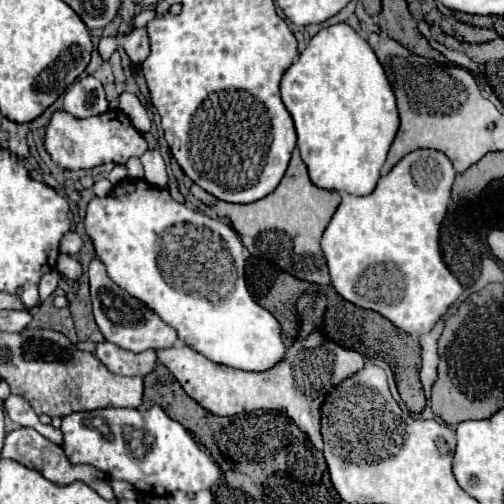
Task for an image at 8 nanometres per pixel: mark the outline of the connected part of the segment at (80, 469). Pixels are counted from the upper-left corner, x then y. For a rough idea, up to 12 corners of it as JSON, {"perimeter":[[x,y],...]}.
{"perimeter":[[34,428],[6,436],[2,458],[38,470],[46,480],[82,480],[102,498],[114,492],[100,470],[68,466],[58,444]]}

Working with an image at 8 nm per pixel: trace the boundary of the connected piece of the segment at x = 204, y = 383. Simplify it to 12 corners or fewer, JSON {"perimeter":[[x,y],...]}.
{"perimeter":[[322,296],[300,298],[298,340],[264,374],[188,346],[158,350],[216,416],[284,412],[322,450],[320,408],[364,368],[320,334]]}

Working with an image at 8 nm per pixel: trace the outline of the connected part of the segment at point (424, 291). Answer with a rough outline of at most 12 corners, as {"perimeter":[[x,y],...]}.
{"perimeter":[[414,150],[322,236],[332,286],[406,334],[462,294],[438,244],[456,170]]}

